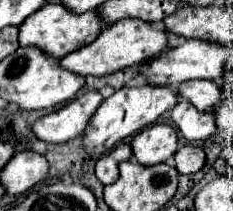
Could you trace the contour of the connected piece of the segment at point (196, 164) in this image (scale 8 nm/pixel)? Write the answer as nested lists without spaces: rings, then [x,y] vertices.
[[[183,145],[173,159],[175,159],[177,171],[183,175],[189,175],[189,173],[197,173],[205,165],[205,151],[201,147]]]

